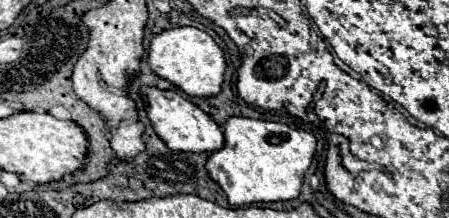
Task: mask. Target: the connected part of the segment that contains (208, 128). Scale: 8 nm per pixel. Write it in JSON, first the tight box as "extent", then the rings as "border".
{"extent":[139,86,225,152],"border":[[[143,86],[139,88],[139,96],[145,96],[147,118],[157,136],[161,136],[161,140],[165,140],[169,148],[179,152],[215,152],[223,146],[225,140],[221,128],[199,106],[195,106],[181,94],[173,90],[159,90],[155,86]]]}

